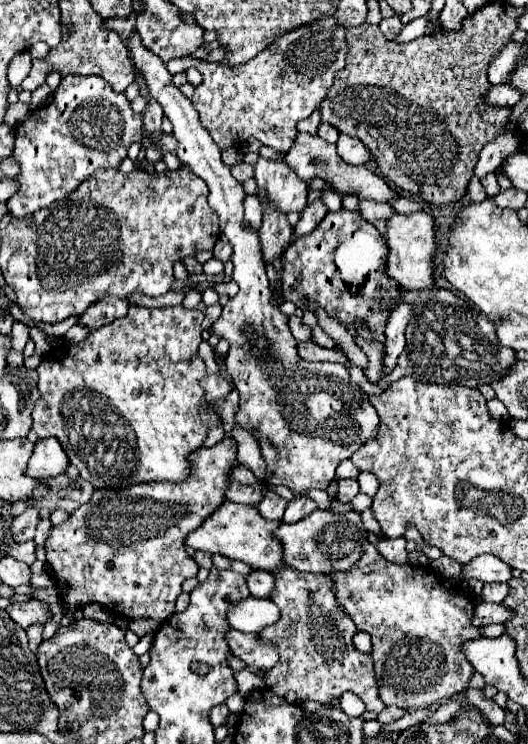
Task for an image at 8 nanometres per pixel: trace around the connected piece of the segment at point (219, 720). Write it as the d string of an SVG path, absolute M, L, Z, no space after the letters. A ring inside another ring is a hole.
M217 705L217 707L211 711L211 723L213 723L213 727L227 723L229 715L231 715L231 711L227 709L227 705Z

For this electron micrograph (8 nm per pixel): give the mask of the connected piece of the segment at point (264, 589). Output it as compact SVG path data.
M255 571L251 573L251 577L247 577L247 587L251 591L253 597L263 597L269 599L273 589L275 589L275 581L271 573L263 573L263 571Z

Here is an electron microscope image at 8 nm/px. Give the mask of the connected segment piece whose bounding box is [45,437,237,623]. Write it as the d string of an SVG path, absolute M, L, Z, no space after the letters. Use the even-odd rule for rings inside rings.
M223 437L215 447L203 447L191 457L195 473L179 483L155 483L155 485L131 485L127 489L97 489L87 505L75 509L59 527L51 529L45 543L47 565L55 571L55 583L67 611L75 611L79 605L101 603L115 615L127 619L153 619L165 621L175 613L175 599L181 593L185 579L195 577L199 567L185 551L185 537L203 525L203 521L225 501L229 477L237 465L237 441Z

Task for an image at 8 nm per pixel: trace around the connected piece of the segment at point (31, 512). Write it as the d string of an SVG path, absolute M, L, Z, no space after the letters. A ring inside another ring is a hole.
M29 507L25 513L21 513L19 517L15 517L13 523L11 523L11 527L9 527L13 541L21 543L21 541L33 539L37 523L39 523L39 507Z

